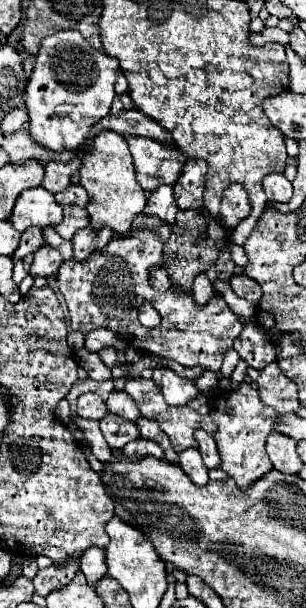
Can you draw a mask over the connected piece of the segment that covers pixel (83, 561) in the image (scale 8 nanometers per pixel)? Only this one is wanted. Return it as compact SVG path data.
M88 547L88 551L84 551L82 557L80 557L80 571L86 575L86 581L88 581L90 585L98 583L98 581L106 575L104 549Z

